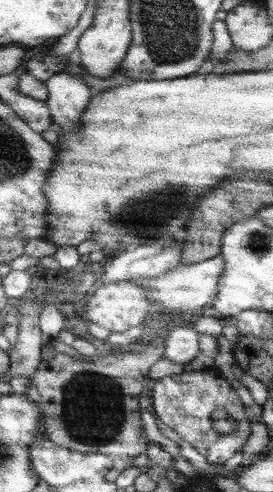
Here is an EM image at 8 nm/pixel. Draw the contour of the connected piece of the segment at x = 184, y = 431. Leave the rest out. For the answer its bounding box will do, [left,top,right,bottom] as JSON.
[147,366,249,465]

